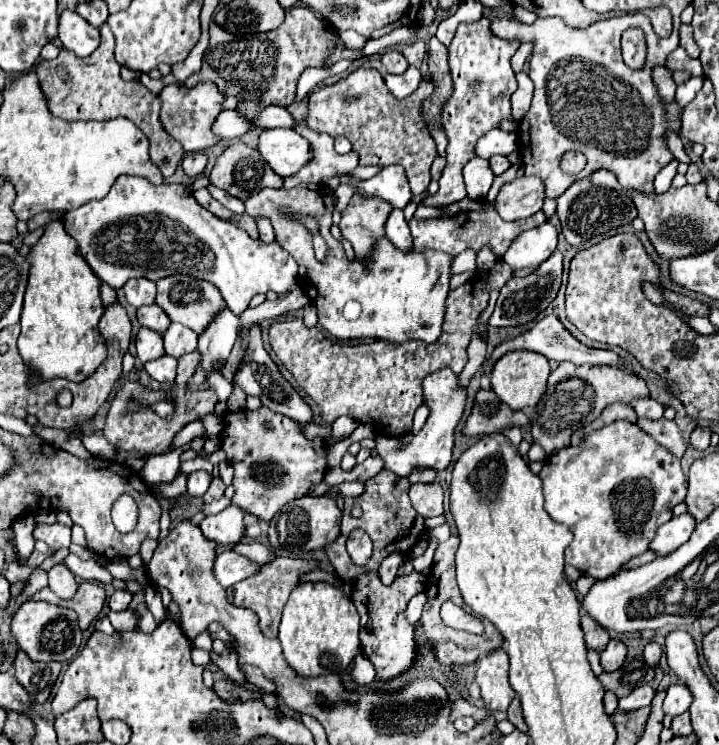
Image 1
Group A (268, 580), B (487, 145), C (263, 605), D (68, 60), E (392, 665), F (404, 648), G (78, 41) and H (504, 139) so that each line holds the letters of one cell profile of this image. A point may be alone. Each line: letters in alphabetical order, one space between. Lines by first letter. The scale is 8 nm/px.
A C
B H
D
E F
G

